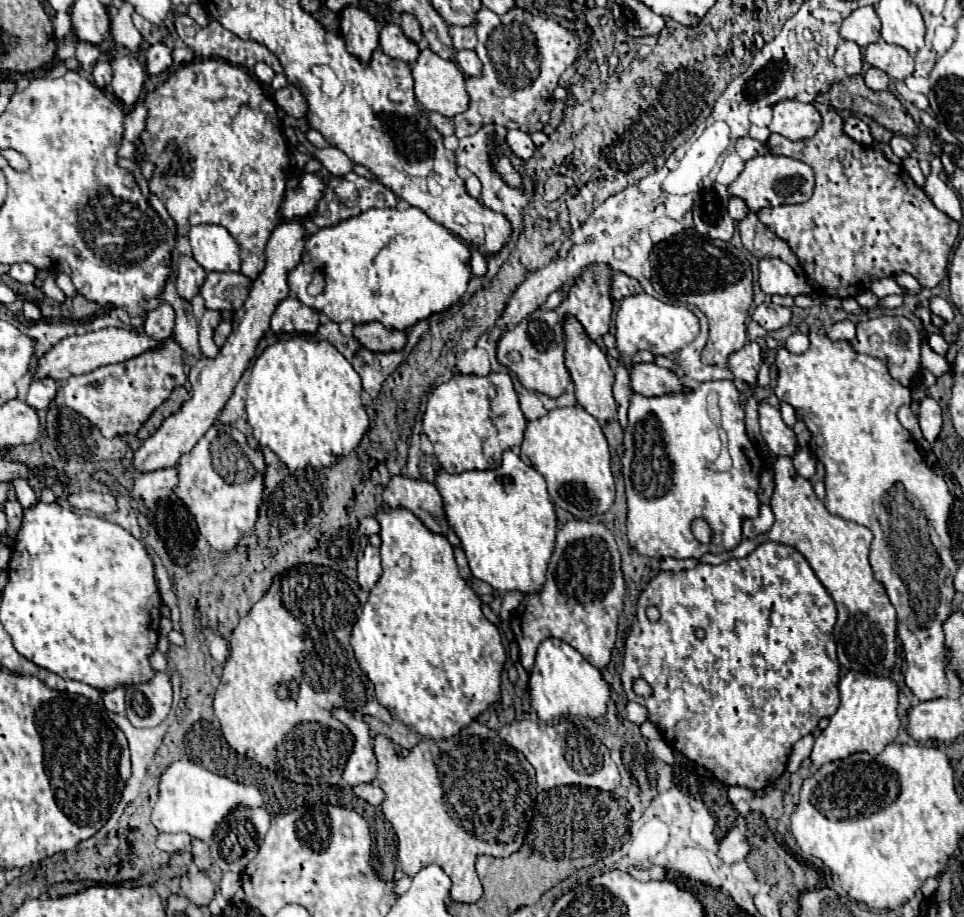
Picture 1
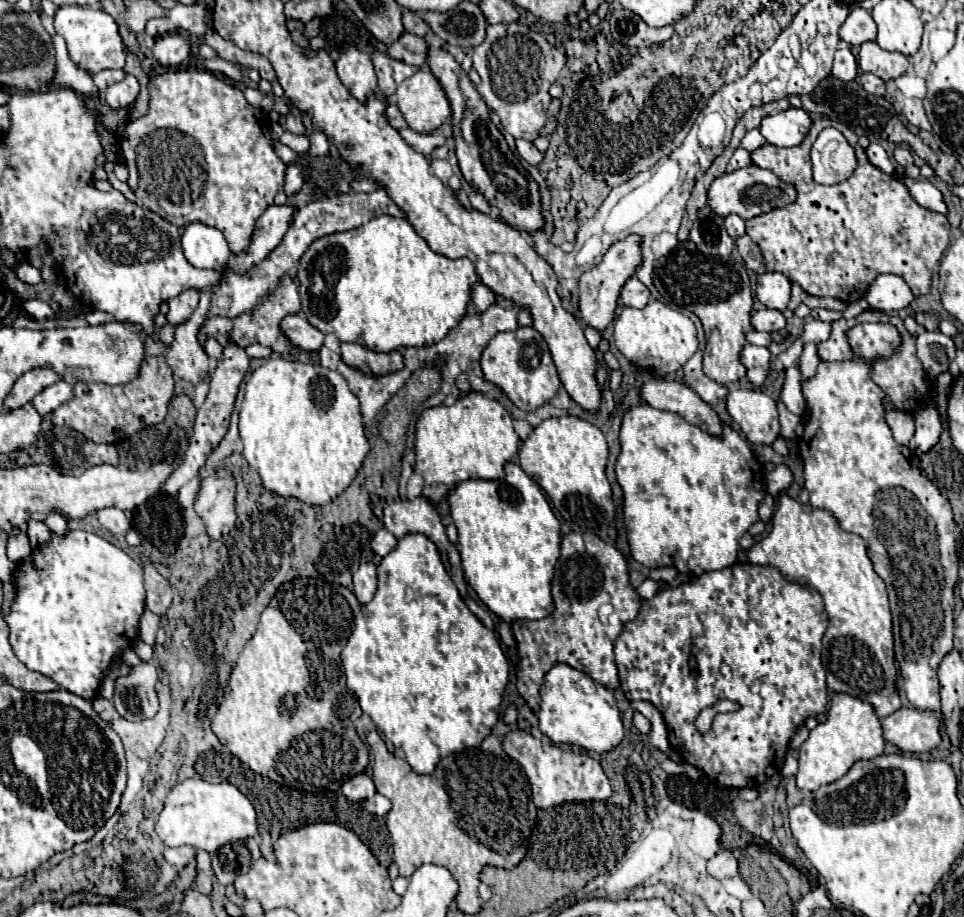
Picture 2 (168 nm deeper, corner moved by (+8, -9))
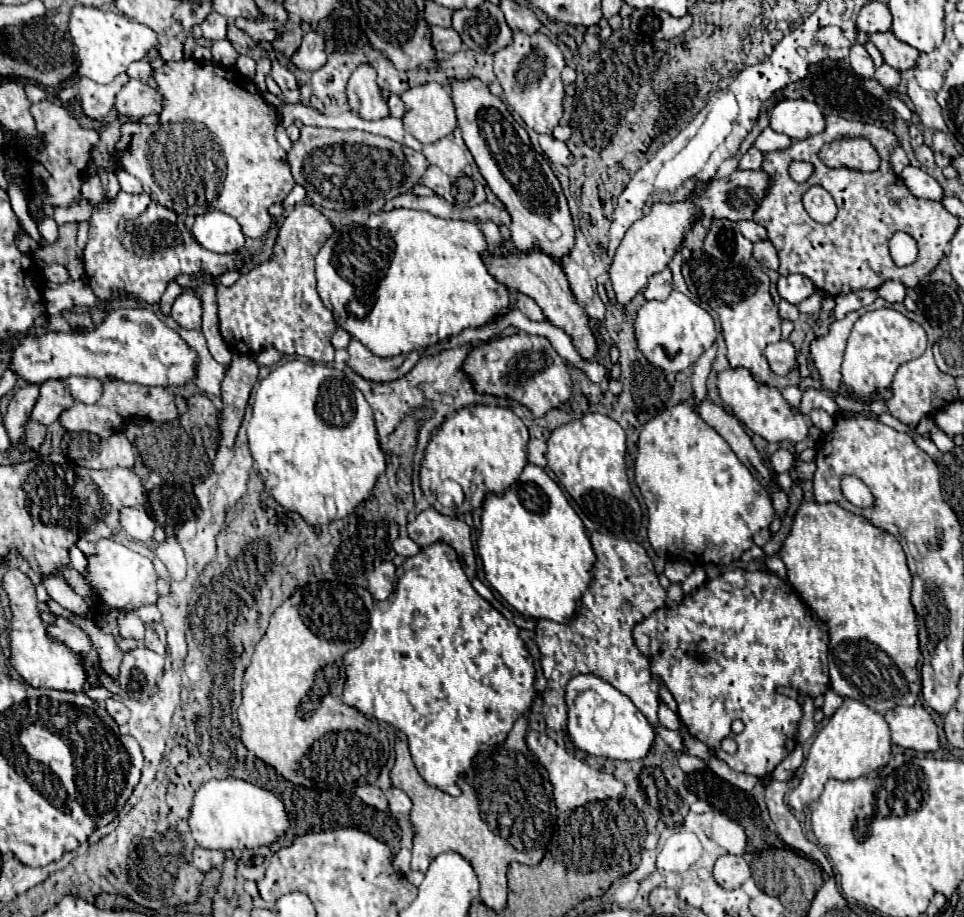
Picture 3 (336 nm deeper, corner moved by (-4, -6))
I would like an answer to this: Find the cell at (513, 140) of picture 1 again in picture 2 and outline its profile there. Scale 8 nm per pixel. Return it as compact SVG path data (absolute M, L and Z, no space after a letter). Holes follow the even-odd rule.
M516 140L516 148L518 148L520 156L524 160L528 160L530 164L534 164L534 166L538 166L542 162L542 158L544 158L544 154L532 142L528 142L528 140Z

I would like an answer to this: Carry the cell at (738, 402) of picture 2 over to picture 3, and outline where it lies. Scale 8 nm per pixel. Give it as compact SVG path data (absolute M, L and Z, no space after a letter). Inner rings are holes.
M724 369L718 373L718 391L722 401L732 409L732 413L748 425L748 429L766 441L804 441L808 435L810 419L806 415L794 415L790 411L790 405L782 397L782 393L776 387L768 387L762 383L756 383L752 375L746 369Z

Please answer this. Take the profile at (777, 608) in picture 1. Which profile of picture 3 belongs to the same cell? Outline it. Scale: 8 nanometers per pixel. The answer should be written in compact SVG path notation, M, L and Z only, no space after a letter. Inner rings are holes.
M726 571L686 595L682 603L656 609L634 627L632 635L638 651L650 659L650 673L654 681L664 683L676 699L678 715L690 735L700 739L730 769L760 779L770 775L776 765L792 753L796 747L796 731L804 715L802 703L780 695L778 689L792 687L812 699L830 689L828 625L822 619L814 619L794 587L770 571ZM734 719L742 719L744 723L744 731L740 735L730 731L730 723ZM724 737L732 737L738 743L738 751L734 755L720 749L720 741Z

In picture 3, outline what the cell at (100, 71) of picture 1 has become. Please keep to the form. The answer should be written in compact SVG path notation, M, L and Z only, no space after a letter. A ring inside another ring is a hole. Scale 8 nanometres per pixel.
M136 61L136 63L132 63L130 67L128 67L128 77L132 77L132 79L140 79L140 81L148 81L148 77L152 75L152 67L150 67L150 63L146 63L146 61Z

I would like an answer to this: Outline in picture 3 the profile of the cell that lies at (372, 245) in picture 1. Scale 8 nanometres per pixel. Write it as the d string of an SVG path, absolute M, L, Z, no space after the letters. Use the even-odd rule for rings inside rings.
M392 209L370 215L366 223L344 225L334 231L316 255L316 279L322 303L332 311L338 327L364 343L378 357L420 351L466 327L480 327L488 317L504 313L510 291L484 267L482 253L488 249L482 231L472 221L440 219L424 211Z

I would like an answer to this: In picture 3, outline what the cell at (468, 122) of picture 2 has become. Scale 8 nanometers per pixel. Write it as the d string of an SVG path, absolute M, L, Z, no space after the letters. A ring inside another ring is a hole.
M478 77L452 79L450 89L464 143L470 149L480 175L510 213L514 247L518 251L538 247L556 259L566 255L574 245L572 215L556 175L548 161L532 149L526 129L514 121L502 99L492 95L488 85Z

